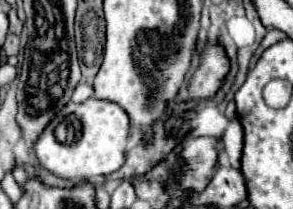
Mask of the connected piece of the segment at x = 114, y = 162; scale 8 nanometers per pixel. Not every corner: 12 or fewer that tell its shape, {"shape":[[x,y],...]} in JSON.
{"shape":[[90,97],[74,113],[82,135],[58,143],[54,119],[34,143],[38,165],[64,179],[122,167],[130,121]]}

